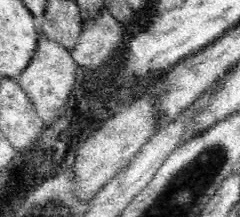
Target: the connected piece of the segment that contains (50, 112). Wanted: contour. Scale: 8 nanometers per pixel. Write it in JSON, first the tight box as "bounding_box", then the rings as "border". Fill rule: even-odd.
{"bounding_box":[16,28,79,125],"border":[[[40,28],[40,39],[36,53],[32,55],[28,67],[20,73],[16,82],[28,95],[38,115],[46,125],[51,125],[59,115],[68,110],[69,97],[75,88],[75,79],[79,66],[72,58],[71,51],[51,41]]]}

